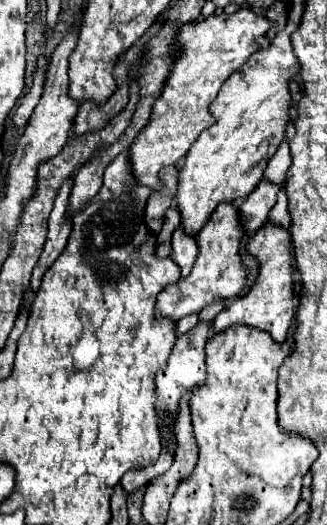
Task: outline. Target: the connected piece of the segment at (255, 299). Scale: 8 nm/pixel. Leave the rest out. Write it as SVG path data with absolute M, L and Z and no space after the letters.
M265 223L259 231L255 231L253 237L249 237L247 249L251 255L259 259L259 277L251 291L237 299L235 303L229 303L213 321L213 331L221 333L231 325L249 325L257 327L261 331L269 331L271 337L277 343L283 343L287 339L287 331L295 317L295 303L293 303L293 253L291 253L291 233L279 225Z

